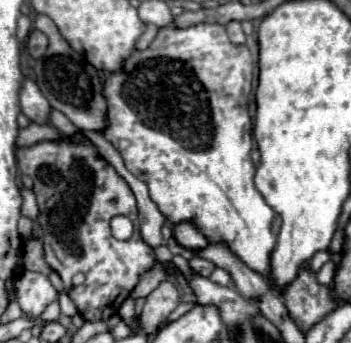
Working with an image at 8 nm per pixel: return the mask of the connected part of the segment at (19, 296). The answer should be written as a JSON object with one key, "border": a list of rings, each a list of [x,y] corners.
{"border":[[[22,272],[16,280],[16,302],[20,304],[22,312],[40,318],[50,302],[58,298],[58,292],[50,284],[48,276],[38,272]]]}

